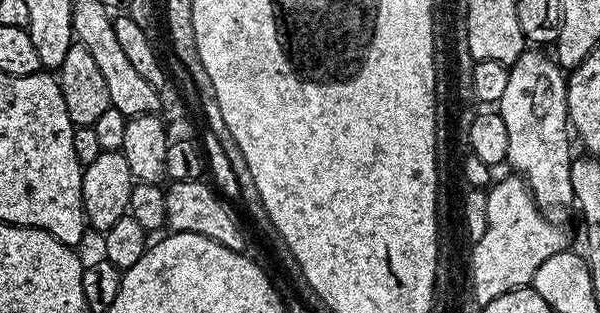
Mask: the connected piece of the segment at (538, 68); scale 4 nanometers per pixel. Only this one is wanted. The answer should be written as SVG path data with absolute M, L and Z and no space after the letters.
M526 49L522 51L521 55L509 67L509 76L507 77L507 89L503 92L503 97L499 104L499 113L503 117L503 125L507 125L507 163L508 166L513 166L518 176L524 179L526 187L529 188L530 193L533 194L533 199L538 207L542 209L549 209L548 207L570 207L574 206L575 200L573 197L573 190L571 189L571 169L569 168L571 162L571 154L569 155L569 135L571 139L571 124L569 121L569 110L567 109L567 89L569 84L567 82L567 75L562 68L557 66L556 58L544 55L544 50L541 49Z

